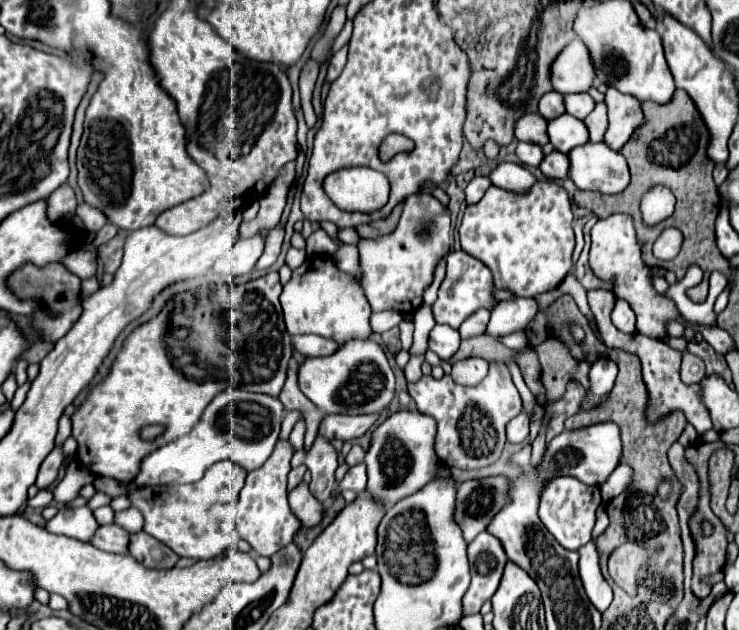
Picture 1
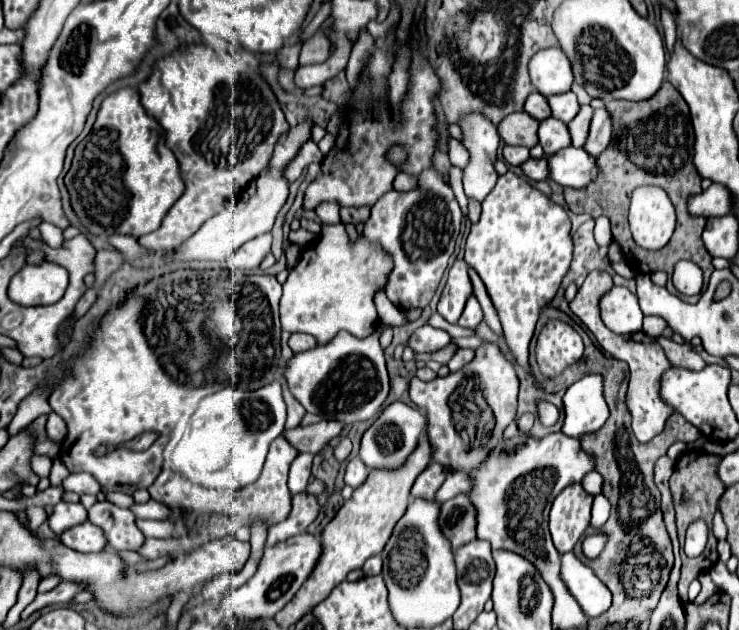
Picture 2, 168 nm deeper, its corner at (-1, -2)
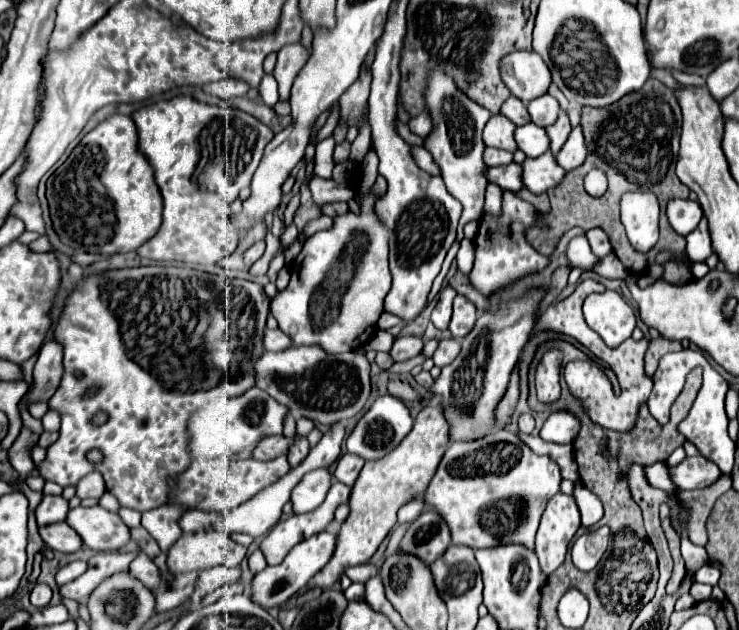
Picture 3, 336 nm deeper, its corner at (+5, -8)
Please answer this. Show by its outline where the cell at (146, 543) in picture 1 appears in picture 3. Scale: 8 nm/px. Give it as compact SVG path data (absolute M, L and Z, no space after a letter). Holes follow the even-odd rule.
M78 506L68 512L66 522L78 530L86 548L98 552L116 552L130 540L130 528L120 520L118 514L108 512L102 506Z

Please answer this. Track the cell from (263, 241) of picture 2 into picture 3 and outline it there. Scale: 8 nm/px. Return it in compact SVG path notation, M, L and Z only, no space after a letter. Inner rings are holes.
M260 240L260 242L252 244L252 246L244 252L244 264L246 264L246 268L250 268L250 266L264 254L264 248L266 248L266 244L264 244L264 240Z

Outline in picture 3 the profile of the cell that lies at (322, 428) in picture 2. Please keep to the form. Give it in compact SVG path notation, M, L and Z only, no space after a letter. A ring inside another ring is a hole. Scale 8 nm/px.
M284 434L268 436L256 446L252 458L256 458L256 460L274 460L282 454L288 454L288 448L292 446L292 442L294 442L294 438L288 438Z

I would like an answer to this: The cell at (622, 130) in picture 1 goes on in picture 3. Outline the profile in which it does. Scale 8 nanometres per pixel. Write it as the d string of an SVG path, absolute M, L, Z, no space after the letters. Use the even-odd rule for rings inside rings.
M576 126L566 142L566 146L562 146L562 150L558 152L558 164L564 170L574 170L578 168L588 156L588 148L584 142L584 134L582 134L582 126Z

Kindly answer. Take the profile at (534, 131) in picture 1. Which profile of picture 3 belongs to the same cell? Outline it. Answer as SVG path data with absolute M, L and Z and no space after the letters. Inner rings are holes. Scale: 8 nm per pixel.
M502 114L492 116L490 122L484 126L484 144L492 148L516 152L518 144L514 140L514 130L516 130L516 124L510 122L506 116Z

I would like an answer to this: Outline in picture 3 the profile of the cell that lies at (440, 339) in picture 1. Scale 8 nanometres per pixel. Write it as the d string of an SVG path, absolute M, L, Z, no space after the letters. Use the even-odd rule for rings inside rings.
M398 336L394 340L390 356L394 358L394 362L404 362L404 360L418 356L422 352L422 348L424 348L422 336Z

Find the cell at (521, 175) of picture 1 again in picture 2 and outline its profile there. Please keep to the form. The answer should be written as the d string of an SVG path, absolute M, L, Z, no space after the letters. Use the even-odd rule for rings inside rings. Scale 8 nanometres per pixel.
M470 112L470 116L462 116L458 120L458 126L462 130L462 140L460 142L470 154L470 160L464 168L464 194L468 198L484 202L484 198L490 194L490 190L494 188L498 180L498 174L494 168L500 140L497 128L486 116L480 116L480 112Z

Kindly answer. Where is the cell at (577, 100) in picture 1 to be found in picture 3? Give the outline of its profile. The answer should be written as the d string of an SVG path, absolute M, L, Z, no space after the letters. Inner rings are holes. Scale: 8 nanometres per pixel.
M544 94L542 98L536 98L532 102L528 102L528 112L532 116L532 122L546 128L550 124L554 124L560 116L560 104L554 96Z

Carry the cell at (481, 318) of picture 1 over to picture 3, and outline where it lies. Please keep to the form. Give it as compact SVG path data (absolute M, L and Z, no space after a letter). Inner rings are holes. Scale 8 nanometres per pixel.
M458 294L454 298L454 314L452 314L452 322L450 322L452 336L454 338L466 336L472 330L474 322L476 322L476 308L474 308L474 304Z

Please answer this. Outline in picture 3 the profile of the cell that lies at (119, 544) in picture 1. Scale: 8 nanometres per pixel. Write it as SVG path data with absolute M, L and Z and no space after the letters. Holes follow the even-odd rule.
M66 522L40 528L40 536L52 550L58 550L64 554L72 554L82 548L80 534L74 528L70 528Z

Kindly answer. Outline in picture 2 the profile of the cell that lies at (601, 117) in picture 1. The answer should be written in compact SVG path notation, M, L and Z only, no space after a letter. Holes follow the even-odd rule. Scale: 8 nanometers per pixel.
M580 84L572 86L572 92L578 96L578 104L580 104L580 112L566 124L568 132L572 136L572 146L582 148L586 136L588 136L588 126L590 126L590 118L592 118L592 108L590 108L590 96L584 92L584 88L580 88Z

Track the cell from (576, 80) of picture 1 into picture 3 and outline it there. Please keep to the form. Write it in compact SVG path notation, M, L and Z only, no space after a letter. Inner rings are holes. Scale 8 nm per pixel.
M512 52L502 60L502 80L510 92L528 104L548 92L552 74L536 52Z

